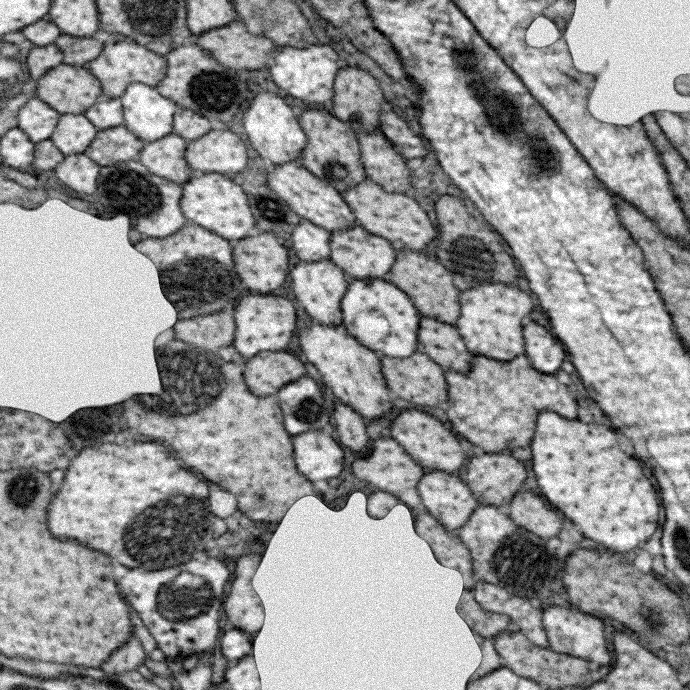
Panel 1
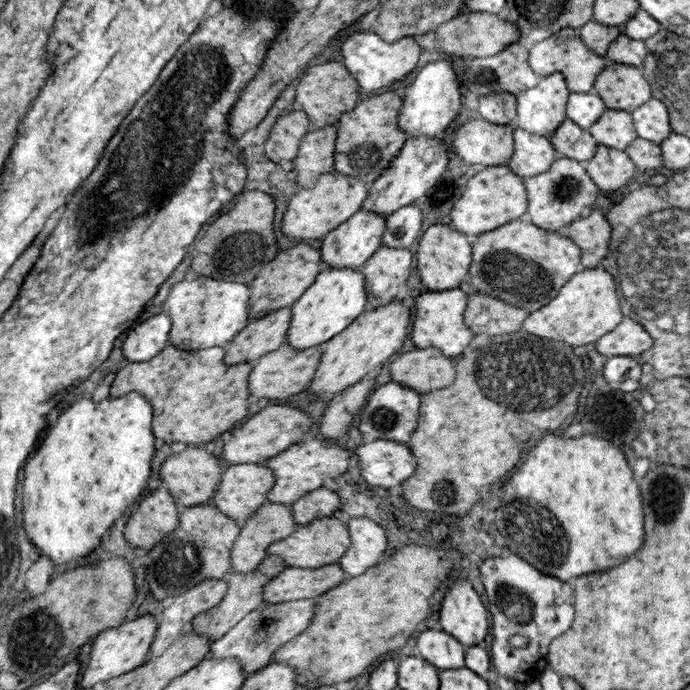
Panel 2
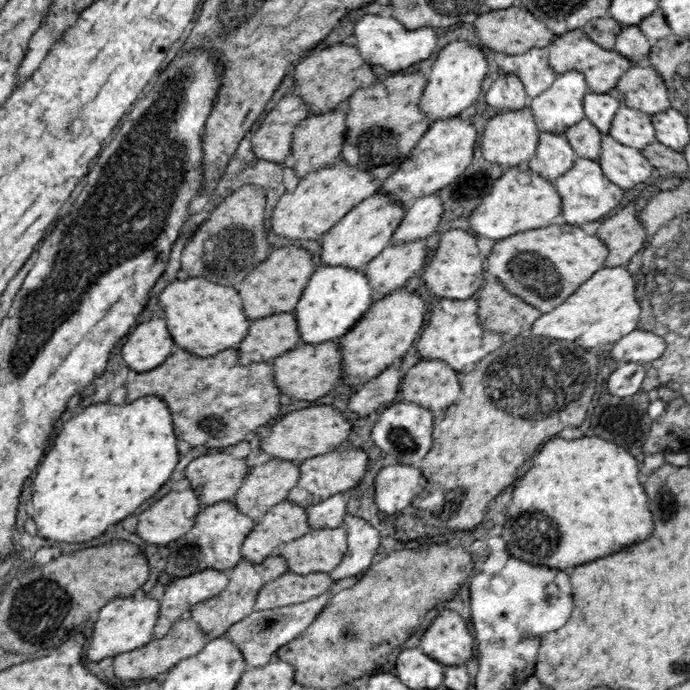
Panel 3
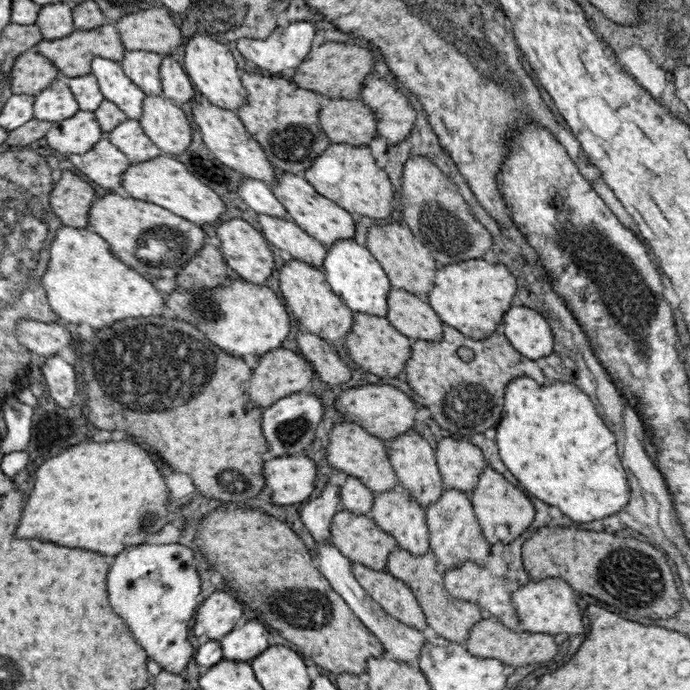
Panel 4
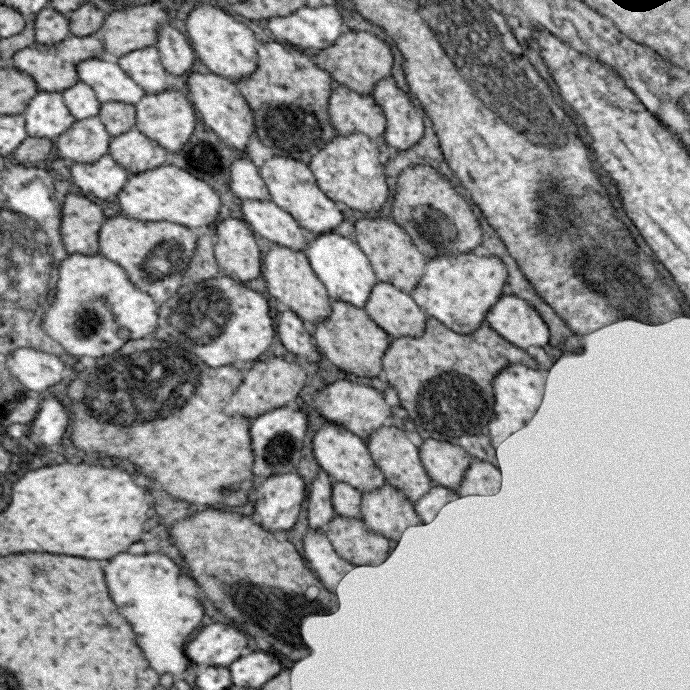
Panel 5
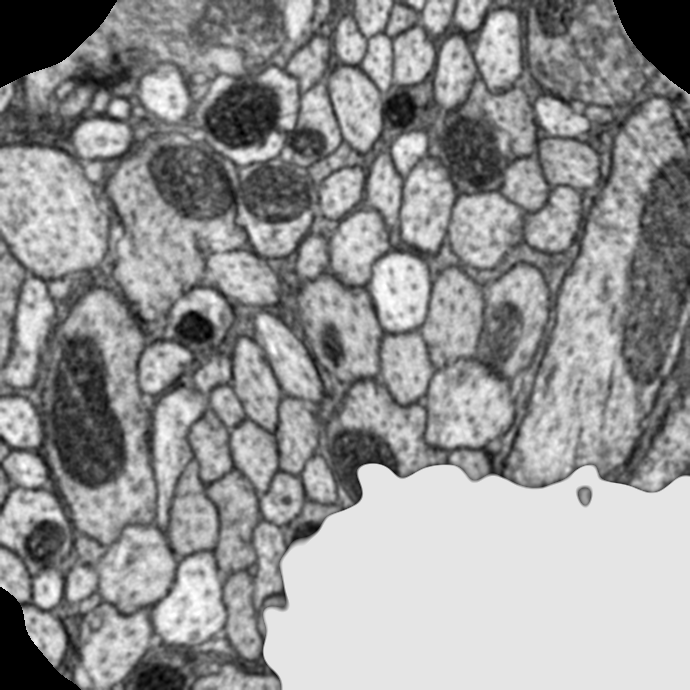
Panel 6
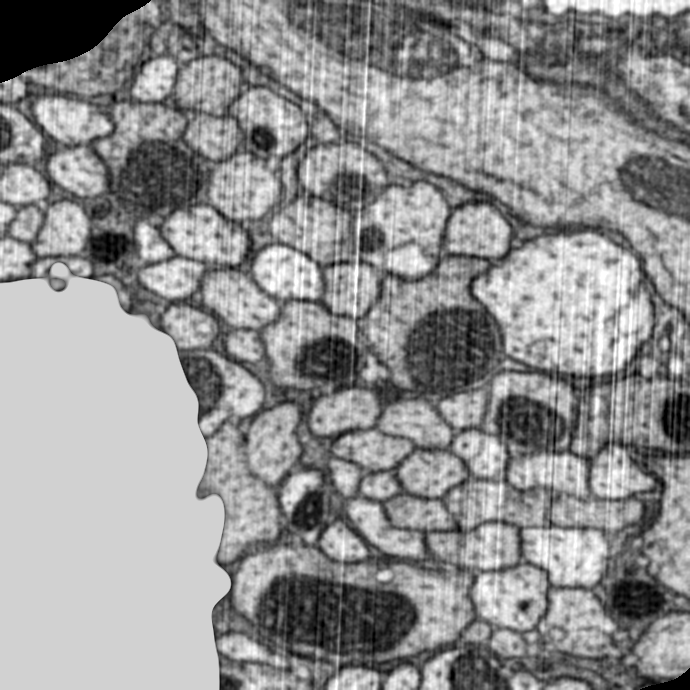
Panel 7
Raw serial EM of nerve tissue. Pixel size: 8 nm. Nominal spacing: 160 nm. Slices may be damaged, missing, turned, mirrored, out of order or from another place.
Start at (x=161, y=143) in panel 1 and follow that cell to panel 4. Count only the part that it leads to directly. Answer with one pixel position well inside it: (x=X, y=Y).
(x=129, y=137)

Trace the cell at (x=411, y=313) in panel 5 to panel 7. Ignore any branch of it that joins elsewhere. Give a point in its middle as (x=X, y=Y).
(x=351, y=288)

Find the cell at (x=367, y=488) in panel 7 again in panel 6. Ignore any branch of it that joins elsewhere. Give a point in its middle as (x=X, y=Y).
(x=223, y=402)

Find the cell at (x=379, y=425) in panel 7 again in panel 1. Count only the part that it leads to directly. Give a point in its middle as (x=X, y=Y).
(x=444, y=495)

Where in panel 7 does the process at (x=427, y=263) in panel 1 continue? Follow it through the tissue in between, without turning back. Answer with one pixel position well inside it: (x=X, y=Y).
(x=323, y=232)

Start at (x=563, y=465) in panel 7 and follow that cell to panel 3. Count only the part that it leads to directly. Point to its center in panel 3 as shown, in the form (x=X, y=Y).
(x=184, y=592)

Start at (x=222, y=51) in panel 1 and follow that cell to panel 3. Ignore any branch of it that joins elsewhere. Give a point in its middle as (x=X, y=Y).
(x=513, y=31)

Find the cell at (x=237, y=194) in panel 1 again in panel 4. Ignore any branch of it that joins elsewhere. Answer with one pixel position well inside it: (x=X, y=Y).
(x=164, y=181)

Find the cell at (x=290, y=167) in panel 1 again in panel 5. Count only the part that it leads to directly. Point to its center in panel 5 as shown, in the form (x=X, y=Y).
(x=226, y=112)

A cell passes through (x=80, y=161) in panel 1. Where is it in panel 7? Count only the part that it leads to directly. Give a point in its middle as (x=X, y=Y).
(x=9, y=259)

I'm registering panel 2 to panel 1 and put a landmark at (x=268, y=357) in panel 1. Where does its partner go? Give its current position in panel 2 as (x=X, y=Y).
(x=427, y=353)

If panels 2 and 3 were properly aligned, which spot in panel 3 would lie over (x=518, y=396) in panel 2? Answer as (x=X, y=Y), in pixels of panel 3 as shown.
(x=519, y=405)

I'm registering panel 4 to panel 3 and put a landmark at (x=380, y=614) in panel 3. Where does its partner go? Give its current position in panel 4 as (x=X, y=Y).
(x=295, y=589)

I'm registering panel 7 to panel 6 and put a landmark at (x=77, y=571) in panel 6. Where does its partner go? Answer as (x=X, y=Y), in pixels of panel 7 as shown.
(x=508, y=648)

